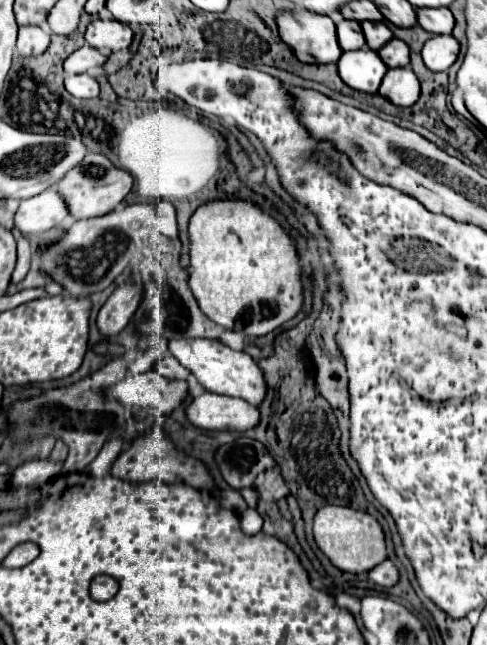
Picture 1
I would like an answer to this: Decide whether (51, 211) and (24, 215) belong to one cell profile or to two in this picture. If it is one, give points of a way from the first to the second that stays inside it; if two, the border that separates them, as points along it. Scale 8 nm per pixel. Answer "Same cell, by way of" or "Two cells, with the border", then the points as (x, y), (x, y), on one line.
Same cell, by way of (38, 215)

